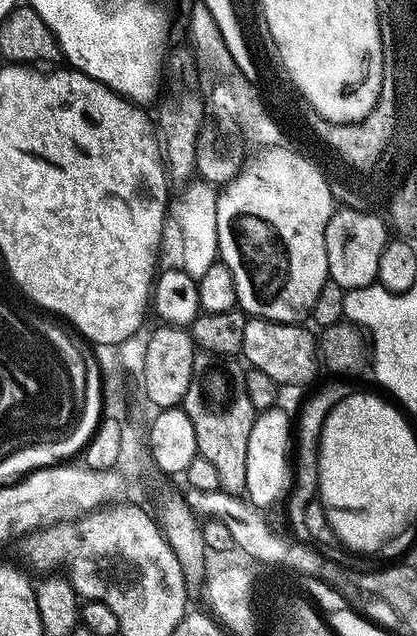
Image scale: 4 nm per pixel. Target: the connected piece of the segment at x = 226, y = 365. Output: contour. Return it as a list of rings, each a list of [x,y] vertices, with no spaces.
[[[222,358],[217,363],[214,370],[218,373],[218,384],[234,388],[234,404],[222,404],[222,400],[206,400],[206,396],[210,396],[210,384],[206,384],[202,374],[196,374],[180,406],[186,411],[188,418],[192,418],[198,455],[208,458],[208,463],[216,470],[221,491],[233,496],[242,496],[248,482],[248,434],[252,434],[256,411],[248,398],[248,391],[242,391],[242,385],[245,384],[243,365],[234,358]]]

